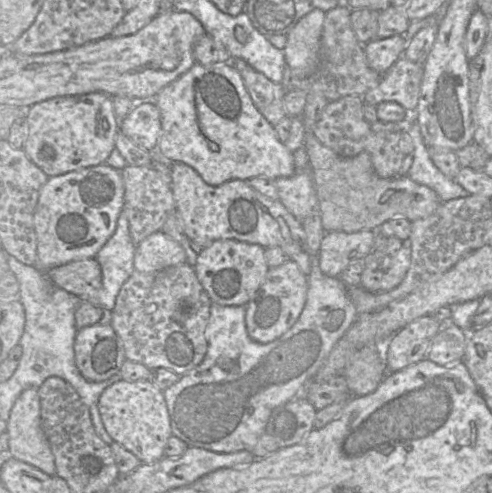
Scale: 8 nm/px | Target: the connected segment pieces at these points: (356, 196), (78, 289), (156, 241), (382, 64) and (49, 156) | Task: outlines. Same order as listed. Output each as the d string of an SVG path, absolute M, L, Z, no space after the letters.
M313 133L305 135L304 147L312 169L325 232L373 230L394 217L405 217L412 222L433 214L441 203L434 190L414 182L408 176L379 177L367 152L353 157L341 156L321 144Z
M96 258L71 261L50 269L48 278L58 287L82 300L94 297L102 285L101 266Z
M157 231L146 237L136 247L134 270L152 273L161 269L186 263L186 253L181 244Z
M404 35L374 38L364 44L369 66L384 74L404 54L407 42Z
M105 93L53 97L25 110L29 130L23 150L48 177L105 163L116 148L115 140L120 121L114 112L112 96Z

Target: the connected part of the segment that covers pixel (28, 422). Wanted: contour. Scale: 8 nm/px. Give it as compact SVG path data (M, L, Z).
M26 389L18 396L10 412L6 432L9 435L9 456L30 464L51 477L56 475L55 458L41 424L38 389Z

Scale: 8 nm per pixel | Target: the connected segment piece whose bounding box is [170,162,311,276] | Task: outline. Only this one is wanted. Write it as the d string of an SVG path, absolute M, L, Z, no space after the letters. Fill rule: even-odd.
M170 162L171 188L175 211L181 216L186 236L200 247L221 239L235 239L264 248L278 246L297 263L302 273L310 274L310 254L301 221L279 200L256 191L247 180L233 179L219 186L207 184L190 166Z

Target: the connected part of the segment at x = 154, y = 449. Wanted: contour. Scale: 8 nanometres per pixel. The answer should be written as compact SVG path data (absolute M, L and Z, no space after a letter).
M119 380L108 386L98 399L102 423L109 436L133 453L141 463L154 463L163 457L172 435L170 417L163 391L150 380Z

